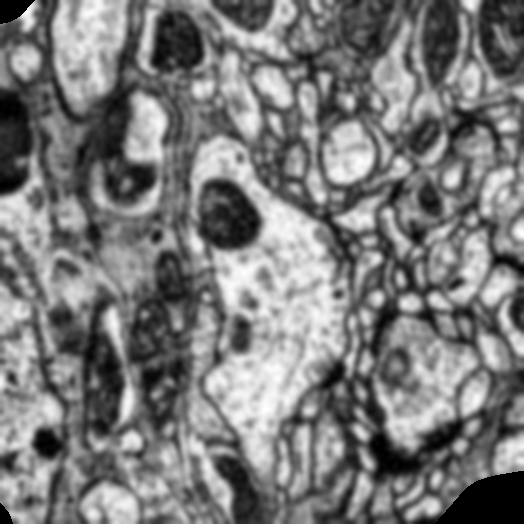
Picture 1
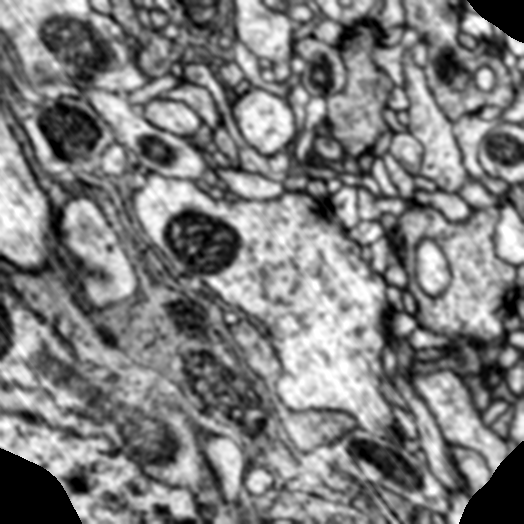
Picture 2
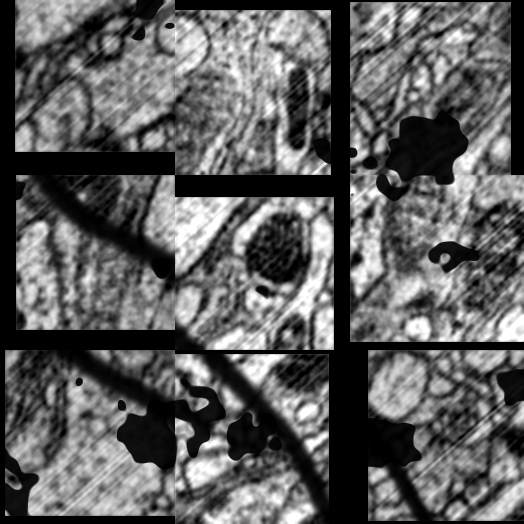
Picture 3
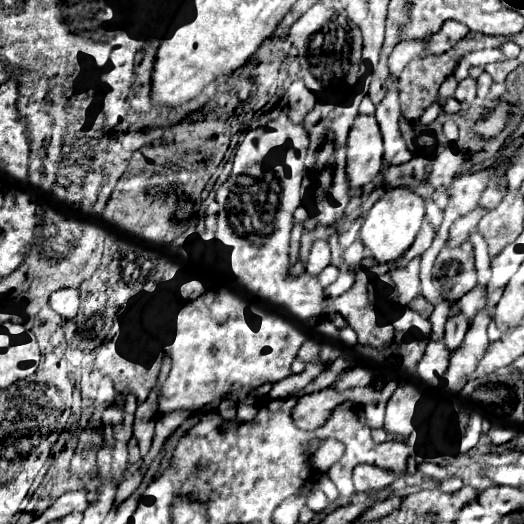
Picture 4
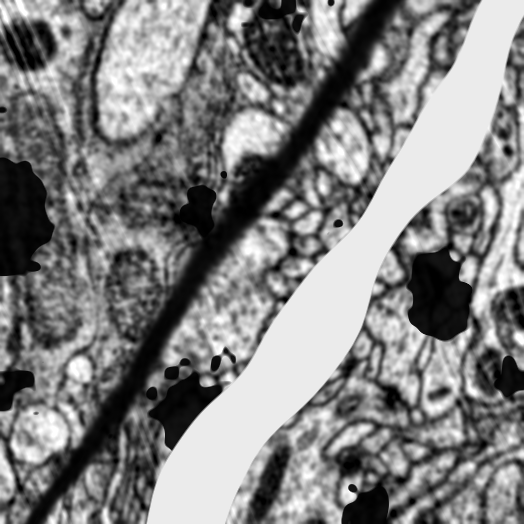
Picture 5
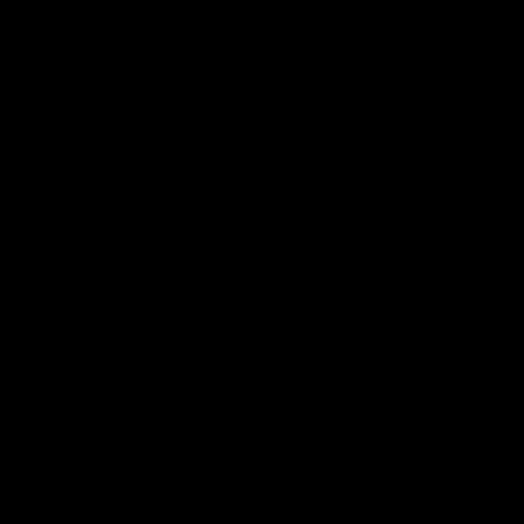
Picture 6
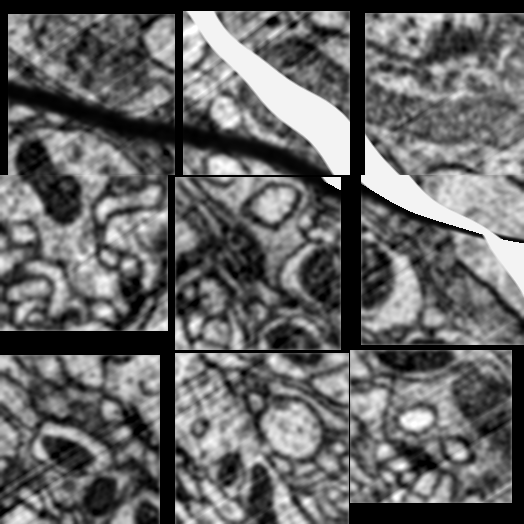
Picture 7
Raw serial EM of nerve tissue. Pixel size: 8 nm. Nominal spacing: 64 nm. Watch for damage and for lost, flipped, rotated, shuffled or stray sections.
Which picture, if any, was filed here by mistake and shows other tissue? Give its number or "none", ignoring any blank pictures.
none

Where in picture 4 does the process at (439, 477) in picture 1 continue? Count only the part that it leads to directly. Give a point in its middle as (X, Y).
(317, 502)

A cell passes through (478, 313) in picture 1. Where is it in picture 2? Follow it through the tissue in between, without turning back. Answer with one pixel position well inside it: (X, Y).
(496, 186)

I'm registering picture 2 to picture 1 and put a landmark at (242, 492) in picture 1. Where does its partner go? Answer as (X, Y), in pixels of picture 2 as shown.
(380, 460)

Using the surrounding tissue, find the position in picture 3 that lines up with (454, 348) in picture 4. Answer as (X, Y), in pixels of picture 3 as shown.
(477, 490)

